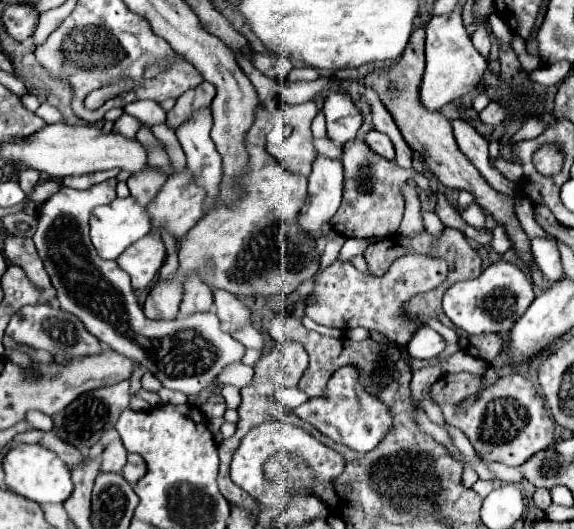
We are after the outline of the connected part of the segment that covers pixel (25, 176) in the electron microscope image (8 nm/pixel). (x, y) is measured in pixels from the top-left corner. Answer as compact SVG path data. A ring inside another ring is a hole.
M18 167L18 171L20 171L20 187L24 189L24 193L30 195L34 191L34 185L40 179L40 173L38 171L32 171L28 167Z

